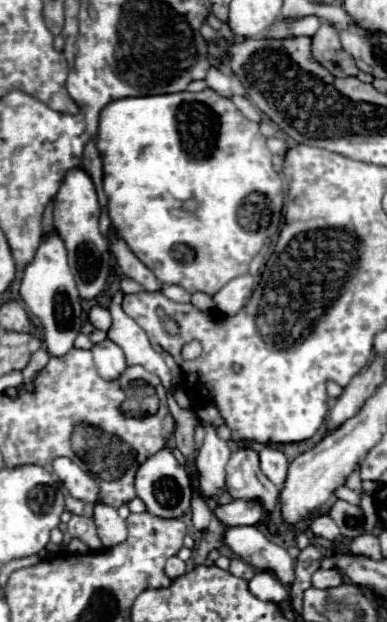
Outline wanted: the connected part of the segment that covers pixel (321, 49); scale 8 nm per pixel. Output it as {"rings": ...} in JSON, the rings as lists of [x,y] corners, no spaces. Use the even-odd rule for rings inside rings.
{"rings":[[[328,22],[314,34],[314,58],[326,64],[336,76],[356,76],[360,72],[356,60],[342,48],[336,28]]]}

